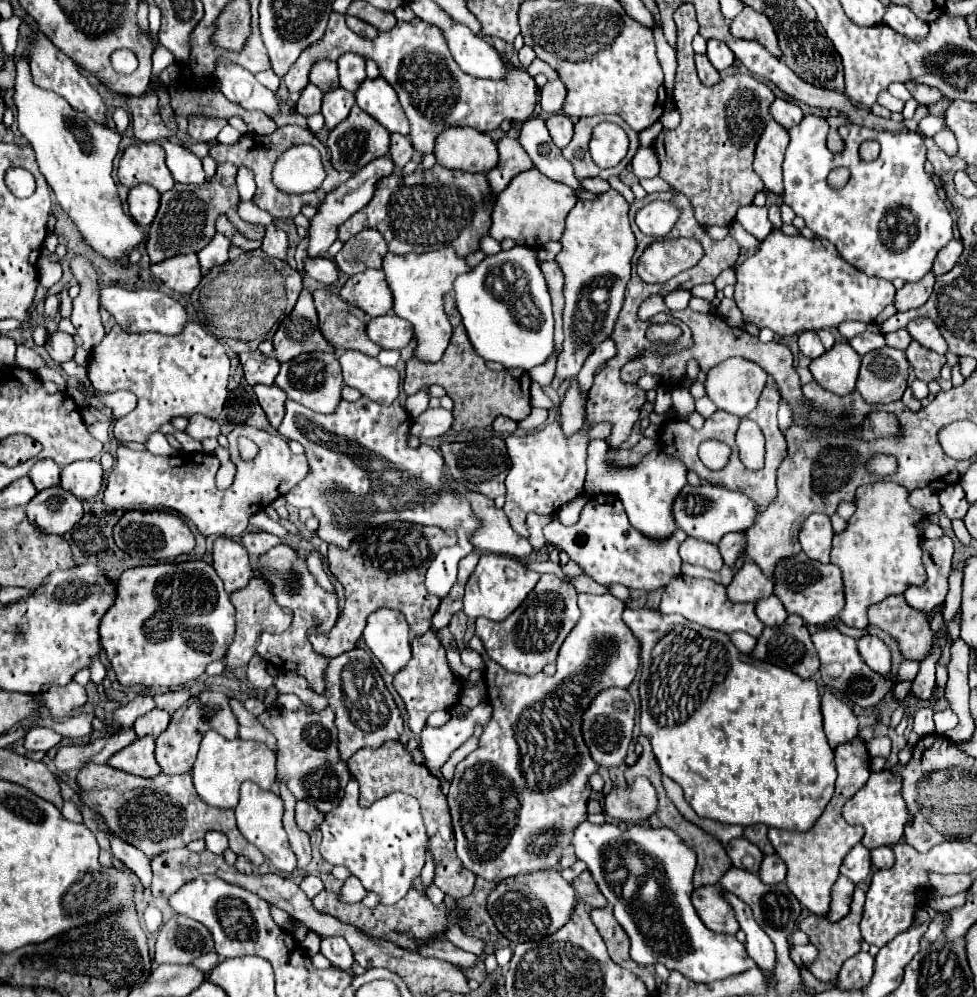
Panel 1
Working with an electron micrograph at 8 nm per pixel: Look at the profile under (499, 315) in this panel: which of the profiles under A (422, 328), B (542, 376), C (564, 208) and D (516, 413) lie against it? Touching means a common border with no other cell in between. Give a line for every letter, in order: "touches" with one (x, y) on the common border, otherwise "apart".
A: touches (458, 276)
B: touches (543, 363)
C: touches (527, 246)
D: touches (469, 338)

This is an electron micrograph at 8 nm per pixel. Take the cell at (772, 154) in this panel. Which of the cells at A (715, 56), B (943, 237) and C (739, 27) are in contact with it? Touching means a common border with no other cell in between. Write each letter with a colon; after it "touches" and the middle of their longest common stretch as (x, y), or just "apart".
A: apart
B: touches (782, 163)
C: apart

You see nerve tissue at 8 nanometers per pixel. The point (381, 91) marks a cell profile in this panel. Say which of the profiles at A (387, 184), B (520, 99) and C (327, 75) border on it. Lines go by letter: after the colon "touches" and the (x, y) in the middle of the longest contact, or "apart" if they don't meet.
A: apart
B: touches (398, 101)
C: apart

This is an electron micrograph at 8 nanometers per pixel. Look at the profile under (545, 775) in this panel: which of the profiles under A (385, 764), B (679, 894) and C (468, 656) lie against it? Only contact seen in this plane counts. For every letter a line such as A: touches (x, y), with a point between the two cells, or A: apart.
A: touches (454, 841)
B: touches (573, 832)
C: touches (479, 654)

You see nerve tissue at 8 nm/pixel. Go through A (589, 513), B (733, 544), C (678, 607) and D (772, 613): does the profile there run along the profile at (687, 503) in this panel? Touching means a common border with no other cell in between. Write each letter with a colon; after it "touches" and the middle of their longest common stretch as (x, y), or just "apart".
A: touches (682, 530)
B: touches (730, 532)
C: apart
D: apart

